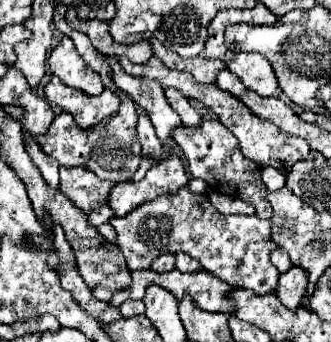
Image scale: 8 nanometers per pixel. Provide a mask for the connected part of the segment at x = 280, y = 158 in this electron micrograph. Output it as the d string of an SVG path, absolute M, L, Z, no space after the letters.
M125 55L118 57L121 67L130 75L135 77L148 77L148 79L154 79L158 81L162 87L176 87L184 97L188 99L196 99L200 103L204 103L206 107L210 107L222 121L230 133L238 139L240 143L240 151L246 159L266 167L276 167L278 171L282 171L282 175L288 175L288 171L292 169L292 165L300 159L306 159L306 155L310 153L310 147L304 139L298 139L298 137L292 137L292 135L286 135L282 133L274 123L270 121L262 121L258 119L254 113L250 113L242 101L226 91L222 91L218 85L204 85L204 83L198 83L194 81L194 77L186 71L176 71L176 69L168 69L160 63L158 57L152 57L148 63L145 64L135 64L129 61L128 57Z

